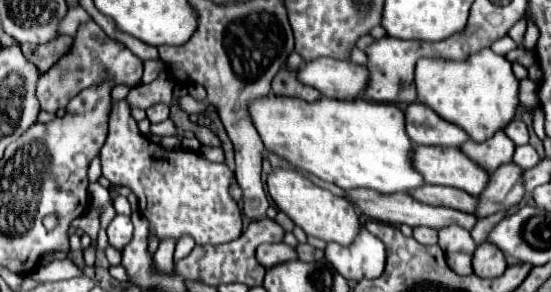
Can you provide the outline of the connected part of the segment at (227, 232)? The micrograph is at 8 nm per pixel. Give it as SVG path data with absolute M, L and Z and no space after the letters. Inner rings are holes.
M125 99L111 109L109 135L101 149L101 165L103 177L135 193L139 211L159 241L179 241L183 235L191 235L197 245L221 245L241 235L241 211L229 193L233 173L225 165L207 161L197 151L185 147L165 149L141 135Z

